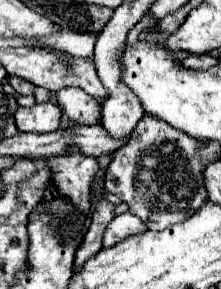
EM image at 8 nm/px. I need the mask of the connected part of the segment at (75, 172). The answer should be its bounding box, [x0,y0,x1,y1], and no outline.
[44,147,98,213]

